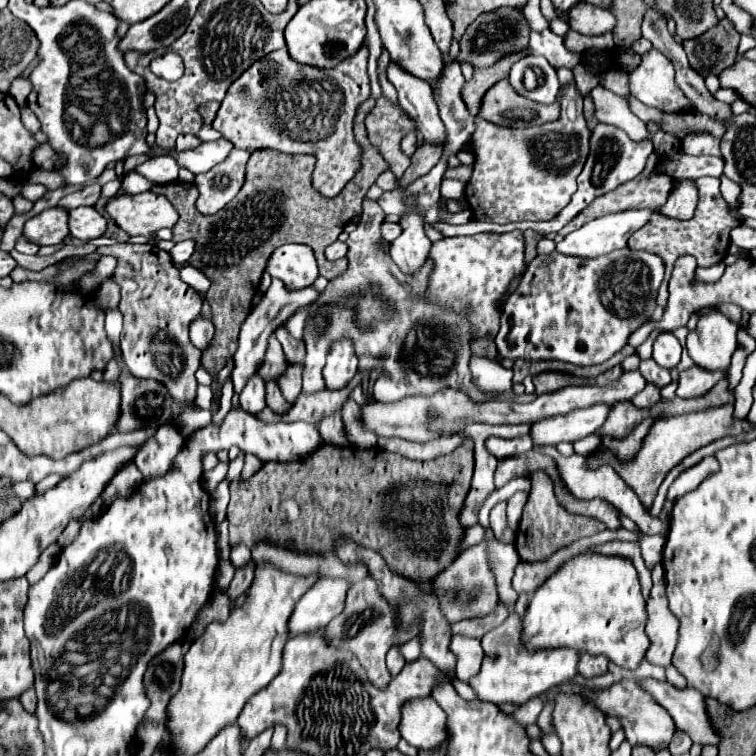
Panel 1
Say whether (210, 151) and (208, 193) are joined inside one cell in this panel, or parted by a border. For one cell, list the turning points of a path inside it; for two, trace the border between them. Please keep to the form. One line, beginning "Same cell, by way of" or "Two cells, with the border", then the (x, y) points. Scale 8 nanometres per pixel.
Two cells, with the border (196, 175), (208, 172), (213, 166), (224, 162), (224, 159), (227, 159), (227, 156), (234, 149)

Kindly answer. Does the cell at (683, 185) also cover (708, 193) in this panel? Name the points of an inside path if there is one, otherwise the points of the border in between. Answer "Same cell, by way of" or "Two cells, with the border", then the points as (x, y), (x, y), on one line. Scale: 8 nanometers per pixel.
Two cells, with the border (658, 211), (658, 213), (664, 214), (664, 217), (690, 220), (694, 216), (697, 204), (699, 202), (699, 190), (696, 189), (695, 180)

